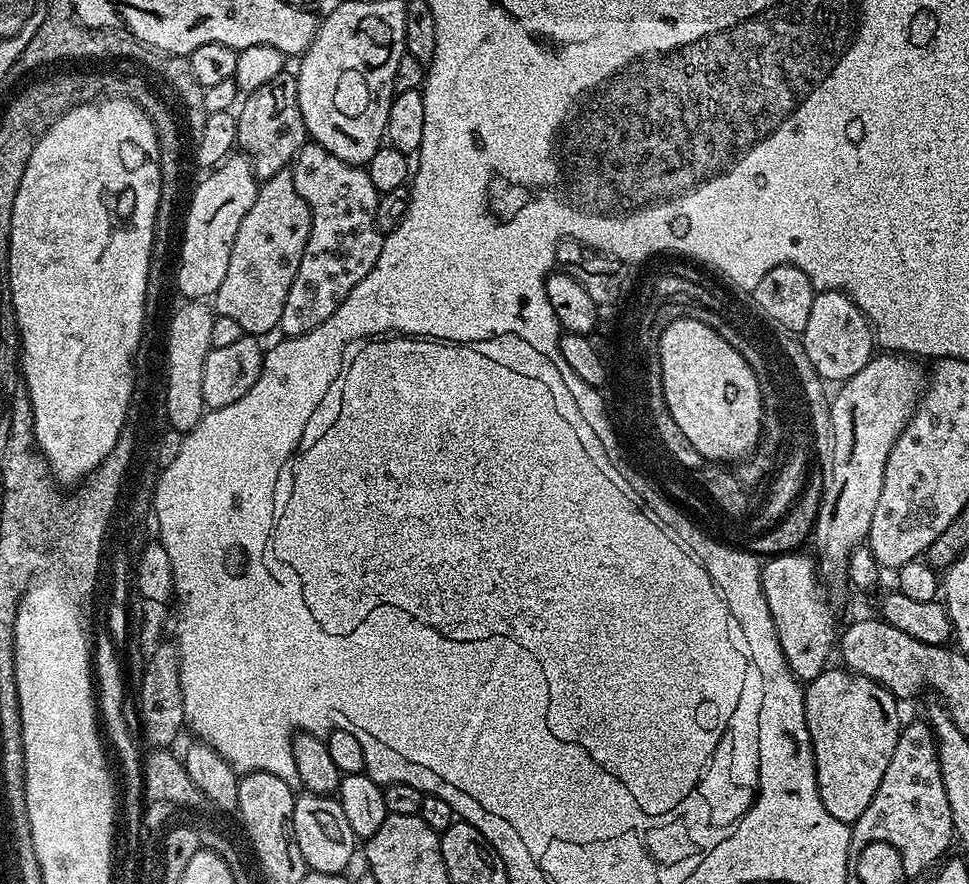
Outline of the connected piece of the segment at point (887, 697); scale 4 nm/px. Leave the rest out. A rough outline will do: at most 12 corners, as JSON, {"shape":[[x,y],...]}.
{"shape":[[840,666],[804,709],[826,811],[870,806],[902,727],[890,690]]}

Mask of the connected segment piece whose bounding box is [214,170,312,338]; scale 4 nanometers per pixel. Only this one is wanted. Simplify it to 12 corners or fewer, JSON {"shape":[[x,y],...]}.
{"shape":[[291,171],[263,181],[234,237],[215,315],[280,327],[312,207]]}

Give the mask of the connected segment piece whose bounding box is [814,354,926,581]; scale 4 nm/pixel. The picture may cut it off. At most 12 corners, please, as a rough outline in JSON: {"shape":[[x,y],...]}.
{"shape":[[876,354],[832,399],[815,509],[818,572],[844,580],[868,539],[886,458],[926,387]]}

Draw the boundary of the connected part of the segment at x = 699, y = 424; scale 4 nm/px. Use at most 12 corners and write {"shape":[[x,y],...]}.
{"shape":[[683,316],[659,336],[668,416],[705,456],[756,440],[742,354]]}

